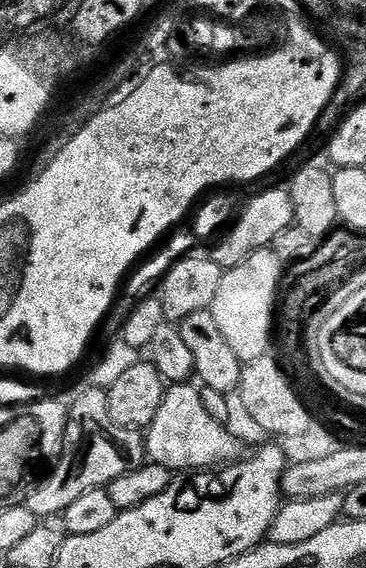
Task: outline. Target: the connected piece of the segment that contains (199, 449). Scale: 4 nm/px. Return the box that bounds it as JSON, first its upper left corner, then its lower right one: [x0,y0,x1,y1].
[146,383,237,474]

